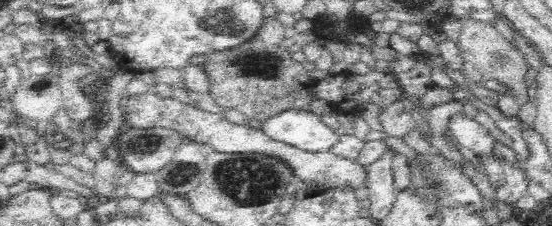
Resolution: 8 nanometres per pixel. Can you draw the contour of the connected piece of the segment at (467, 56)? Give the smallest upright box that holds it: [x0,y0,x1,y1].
[456,18,529,106]

